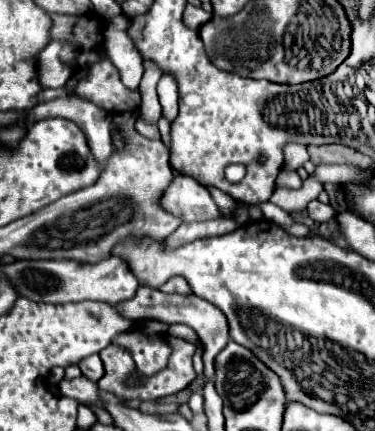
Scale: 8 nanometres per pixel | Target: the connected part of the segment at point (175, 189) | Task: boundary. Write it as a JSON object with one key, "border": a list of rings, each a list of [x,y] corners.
{"border":[[[175,175],[171,185],[161,193],[159,205],[179,217],[183,223],[209,221],[221,217],[217,203],[211,199],[209,191],[193,177]]]}

